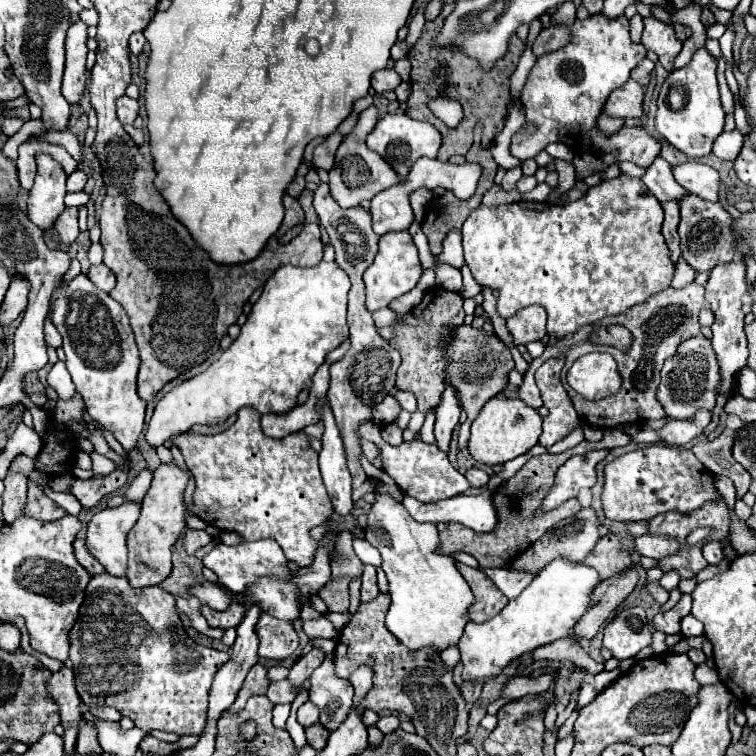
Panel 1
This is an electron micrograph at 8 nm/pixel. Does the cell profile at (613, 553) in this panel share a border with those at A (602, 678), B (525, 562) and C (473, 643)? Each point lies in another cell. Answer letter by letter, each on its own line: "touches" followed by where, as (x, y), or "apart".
A: apart
B: touches (592, 548)
C: touches (593, 567)

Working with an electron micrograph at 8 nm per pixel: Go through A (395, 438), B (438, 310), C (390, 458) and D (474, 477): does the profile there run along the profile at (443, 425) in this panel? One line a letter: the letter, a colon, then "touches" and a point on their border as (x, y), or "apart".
A: apart
B: touches (440, 395)
C: touches (440, 448)
D: apart

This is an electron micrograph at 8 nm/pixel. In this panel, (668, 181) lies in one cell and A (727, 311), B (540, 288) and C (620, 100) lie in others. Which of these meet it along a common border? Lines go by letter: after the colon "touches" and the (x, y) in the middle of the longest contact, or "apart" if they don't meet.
A: apart
B: touches (650, 191)
C: apart

